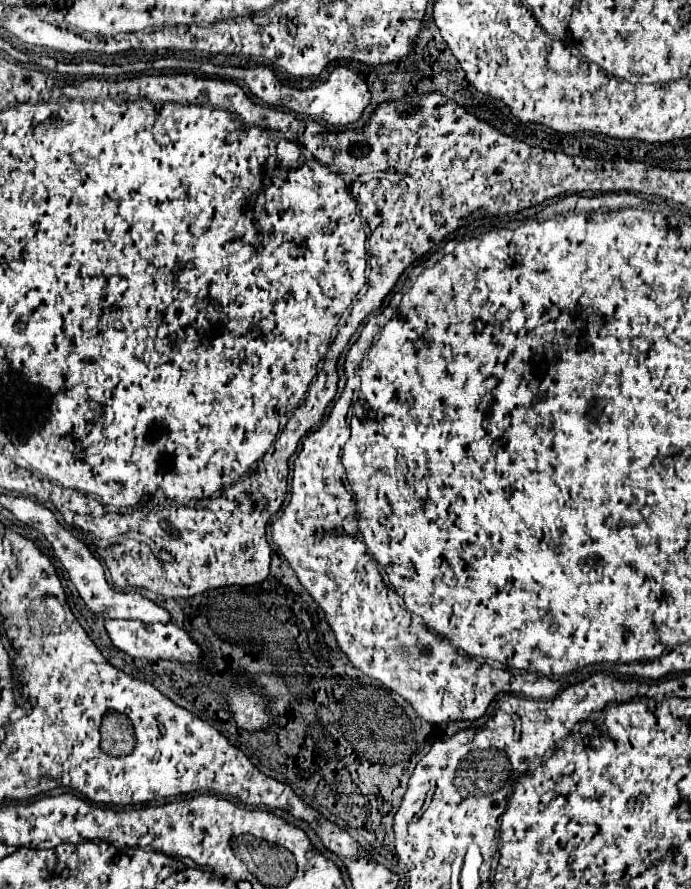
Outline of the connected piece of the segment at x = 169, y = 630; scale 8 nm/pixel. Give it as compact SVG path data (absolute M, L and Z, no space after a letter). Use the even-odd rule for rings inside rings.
M105 620L105 630L111 642L133 658L147 658L147 660L165 658L165 660L203 664L199 646L189 638L185 630L173 624L141 624L139 620Z

